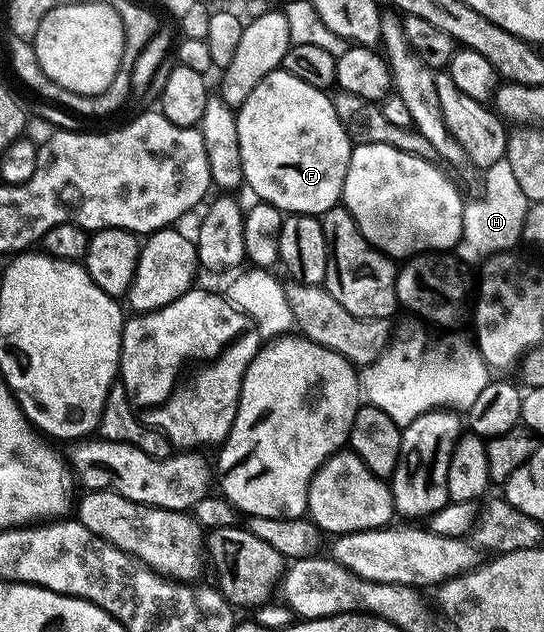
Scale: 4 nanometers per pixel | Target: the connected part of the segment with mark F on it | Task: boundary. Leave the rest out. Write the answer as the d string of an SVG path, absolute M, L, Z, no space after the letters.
M278 68L267 76L263 76L263 80L259 80L259 84L255 84L251 96L247 96L245 103L236 111L236 117L244 185L246 187L250 186L257 193L256 197L260 201L279 208L285 214L312 214L314 216L325 214L332 206L338 205L342 201L341 193L347 176L347 164L351 160L351 152L354 145L349 141L347 132L343 132L343 124L339 124L339 116L335 116L333 99L326 91L319 88L311 88L311 84L303 84L303 80L299 80L299 76L291 76L291 72L287 72L284 68Z

